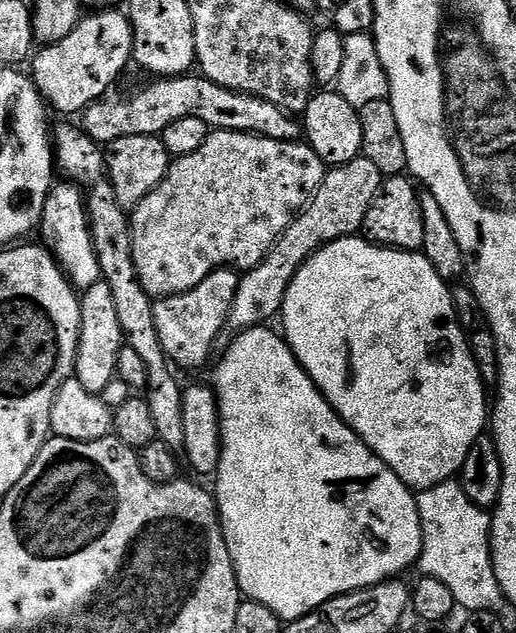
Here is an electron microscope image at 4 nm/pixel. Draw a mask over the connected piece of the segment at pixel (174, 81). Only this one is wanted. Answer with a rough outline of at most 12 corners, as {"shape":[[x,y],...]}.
{"shape":[[200,74],[157,78],[79,116],[96,144],[210,130],[302,139],[296,115]]}

